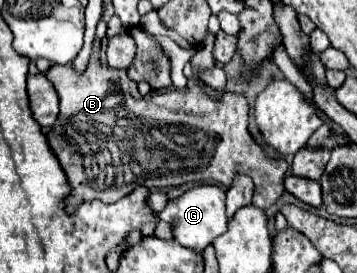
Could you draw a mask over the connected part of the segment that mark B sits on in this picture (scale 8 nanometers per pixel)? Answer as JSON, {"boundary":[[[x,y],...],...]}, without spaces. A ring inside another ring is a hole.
{"boundary":[[[97,40],[89,66],[83,74],[77,74],[71,64],[53,64],[45,76],[55,86],[61,102],[59,122],[47,132],[47,142],[53,154],[57,156],[71,188],[71,192],[65,196],[65,212],[69,214],[73,214],[79,204],[87,200],[101,200],[111,204],[127,196],[135,186],[167,188],[181,186],[187,182],[217,182],[229,188],[233,178],[239,174],[251,176],[255,184],[253,206],[265,210],[283,192],[283,176],[287,172],[287,162],[283,158],[269,158],[263,148],[253,140],[247,130],[249,104],[241,94],[223,90],[221,96],[213,100],[205,92],[205,84],[199,78],[189,78],[185,90],[171,90],[165,94],[151,92],[141,98],[135,82],[127,76],[125,70],[101,66]]]}

